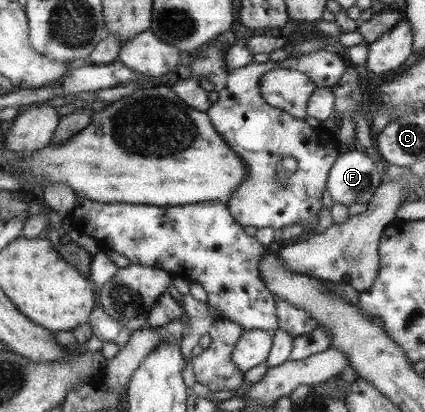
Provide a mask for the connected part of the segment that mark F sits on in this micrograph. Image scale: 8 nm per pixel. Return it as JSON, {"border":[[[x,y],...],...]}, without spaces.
{"border":[[[354,147],[338,157],[329,172],[326,192],[333,204],[367,203],[384,182],[364,149]]]}

